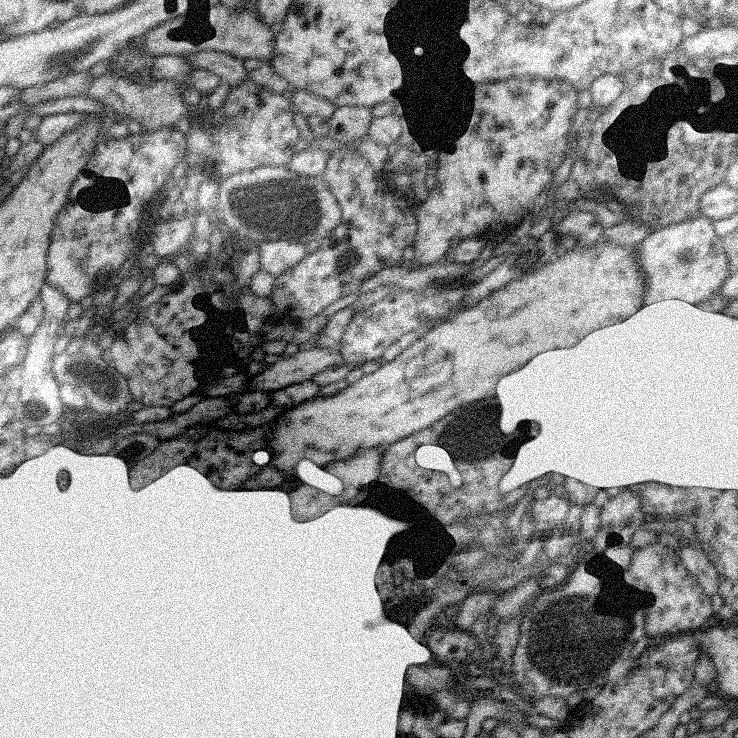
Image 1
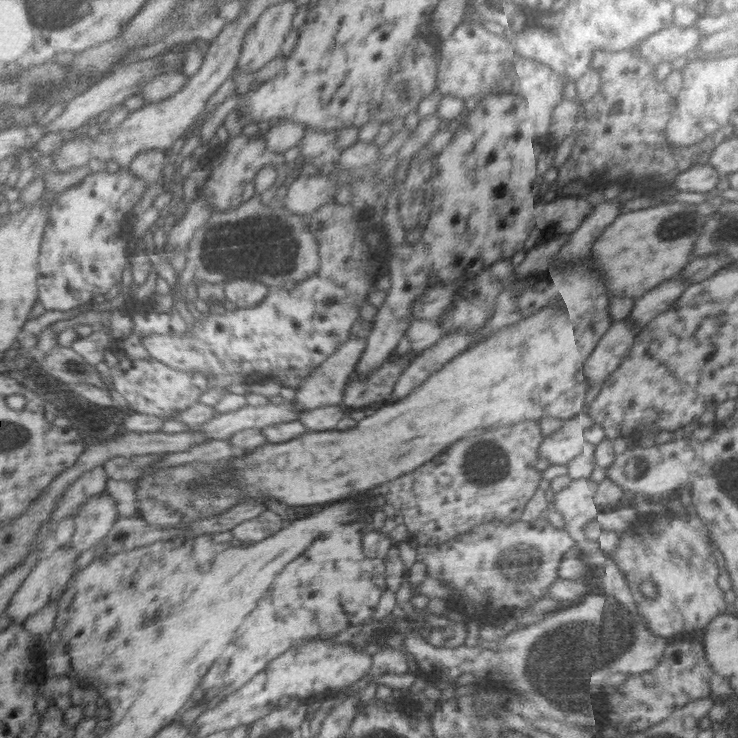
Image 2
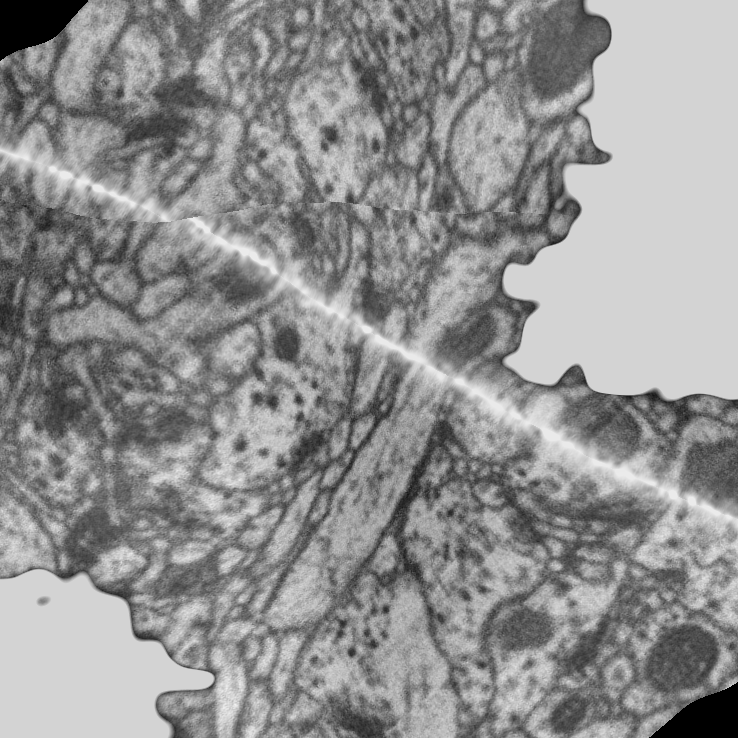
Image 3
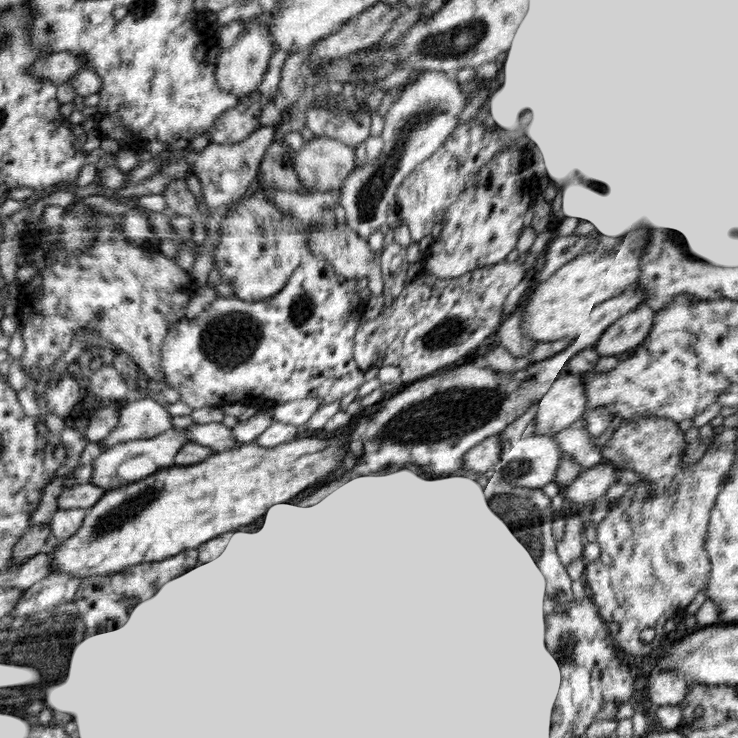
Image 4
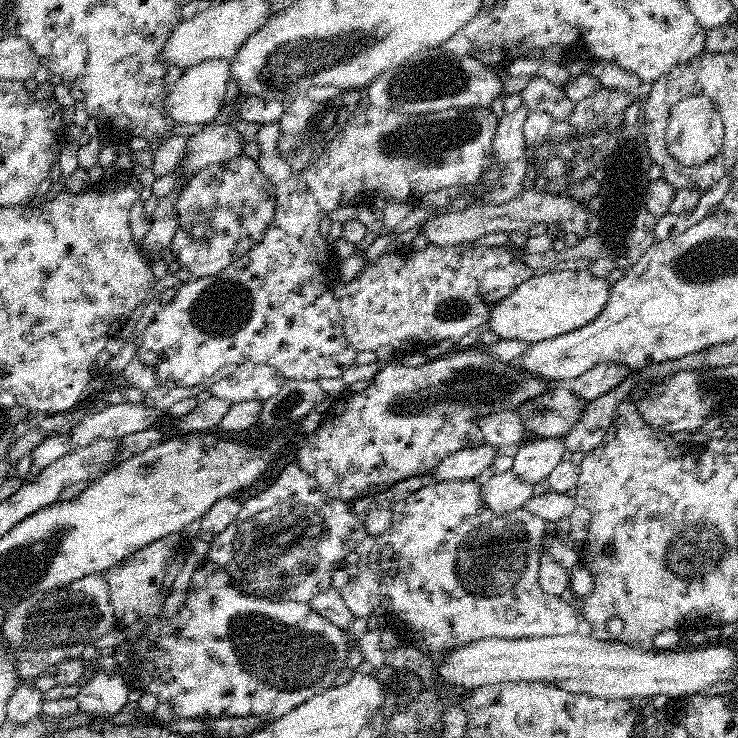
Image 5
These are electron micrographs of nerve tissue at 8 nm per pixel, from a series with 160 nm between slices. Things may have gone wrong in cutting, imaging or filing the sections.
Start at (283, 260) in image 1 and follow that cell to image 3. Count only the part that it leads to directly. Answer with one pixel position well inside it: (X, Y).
(235, 352)

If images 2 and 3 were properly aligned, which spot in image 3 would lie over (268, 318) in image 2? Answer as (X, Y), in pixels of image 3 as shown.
(286, 352)

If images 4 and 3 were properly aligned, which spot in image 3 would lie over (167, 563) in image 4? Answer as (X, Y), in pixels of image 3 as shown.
(355, 604)

